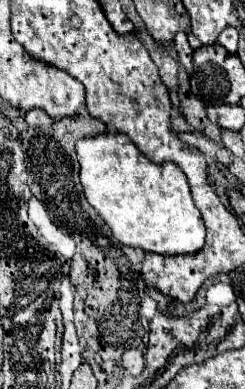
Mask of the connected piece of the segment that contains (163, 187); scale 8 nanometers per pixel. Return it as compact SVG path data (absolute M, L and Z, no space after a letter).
M99 133L95 137L79 139L77 141L77 155L81 165L81 183L87 201L95 207L101 219L111 227L113 235L129 247L141 247L145 251L161 253L161 255L185 255L195 253L205 243L205 225L201 219L199 209L193 203L189 185L181 169L167 161L167 163L151 163L131 139L123 133Z

